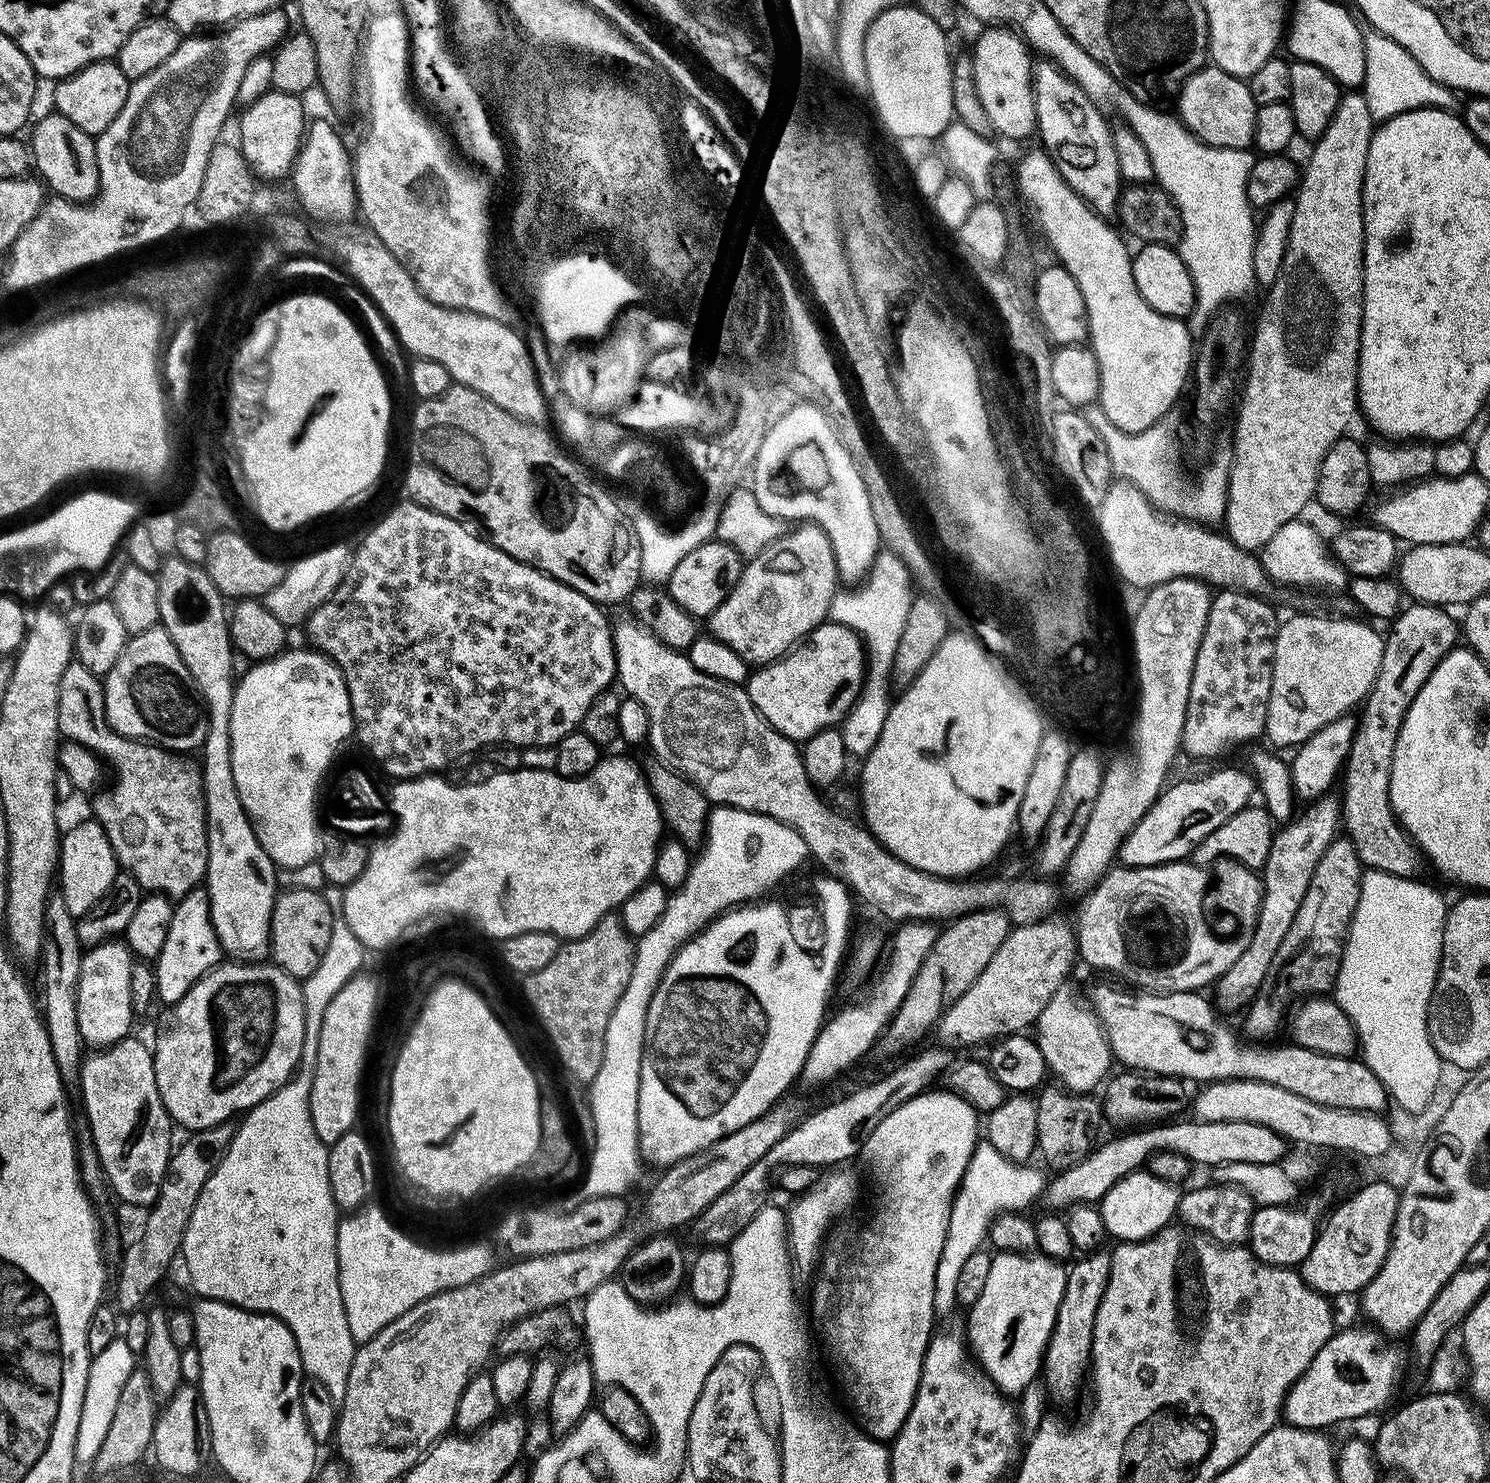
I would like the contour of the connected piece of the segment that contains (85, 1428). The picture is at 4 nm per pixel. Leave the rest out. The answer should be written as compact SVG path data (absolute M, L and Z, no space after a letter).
M122 1338L110 1342L102 1354L92 1356L88 1366L86 1394L82 1398L82 1418L78 1418L78 1438L76 1439L77 1461L95 1461L98 1450L102 1450L102 1442L106 1439L106 1430L110 1430L110 1422L114 1419L114 1409L118 1403L118 1394L122 1394L122 1386L126 1386L126 1378L137 1371L138 1356L126 1346Z

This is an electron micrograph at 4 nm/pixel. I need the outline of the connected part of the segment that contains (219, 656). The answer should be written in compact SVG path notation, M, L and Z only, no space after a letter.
M172 554L161 563L158 582L160 624L170 634L182 662L192 675L193 685L208 713L208 733L202 745L204 778L204 816L208 819L208 874L206 887L210 918L218 934L221 953L236 962L264 962L272 946L272 911L276 905L277 865L260 844L234 786L230 714L234 702L232 656L234 649L228 633L225 597L210 582L199 564L191 564Z

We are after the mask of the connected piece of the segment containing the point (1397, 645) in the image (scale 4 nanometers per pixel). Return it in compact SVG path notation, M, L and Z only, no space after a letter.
M1412 602L1409 605L1391 621L1384 636L1378 678L1374 678L1372 689L1362 701L1364 713L1359 713L1356 737L1342 769L1342 828L1348 831L1345 832L1347 839L1352 841L1365 869L1416 878L1426 868L1426 857L1396 819L1390 802L1390 770L1402 722L1418 690L1434 674L1444 655L1457 647L1458 622L1439 604Z

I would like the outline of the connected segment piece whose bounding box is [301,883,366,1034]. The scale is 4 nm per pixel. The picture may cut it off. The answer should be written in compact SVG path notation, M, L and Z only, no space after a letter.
M327 883L321 890L326 898L327 905L330 906L332 914L332 930L330 943L323 952L322 960L315 968L314 973L307 979L301 981L303 996L303 1017L306 1021L306 1030L309 1034L320 1032L322 1028L322 1018L325 1017L327 1006L338 994L338 990L345 985L350 977L357 975L361 971L361 964L366 955L366 949L358 937L350 930L349 923L344 916L344 888L339 884Z

